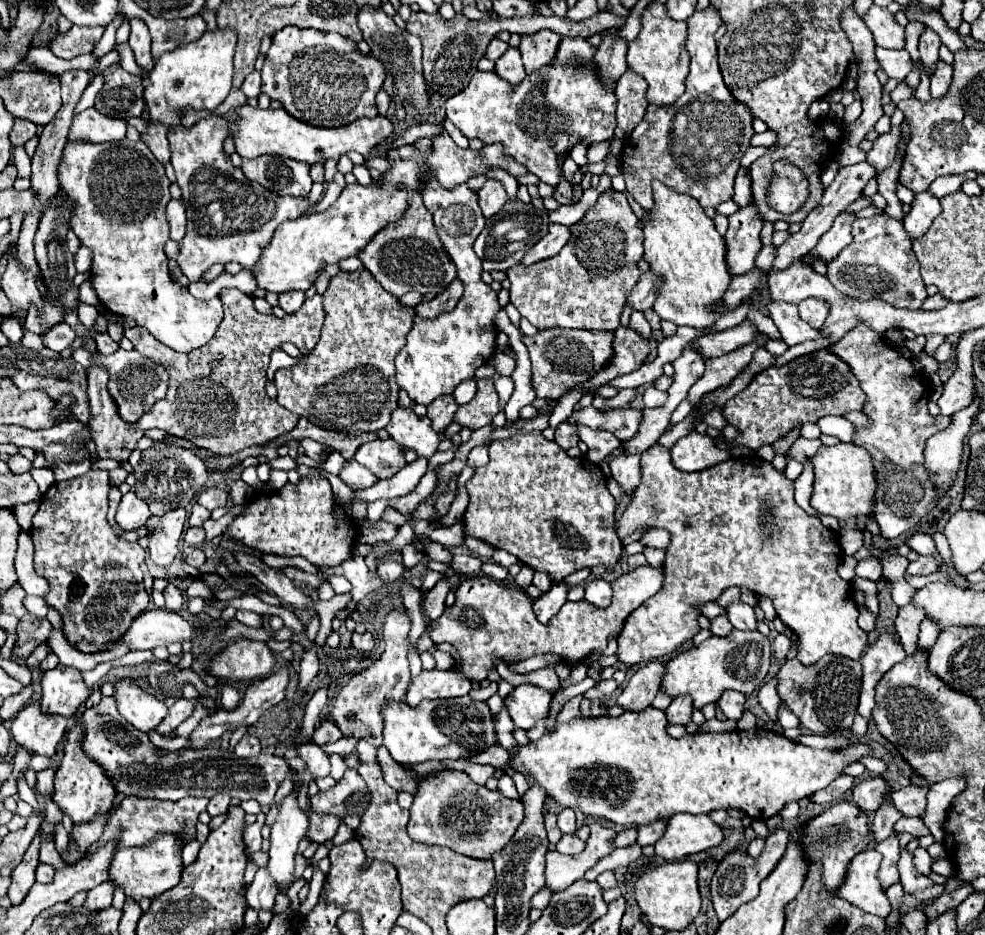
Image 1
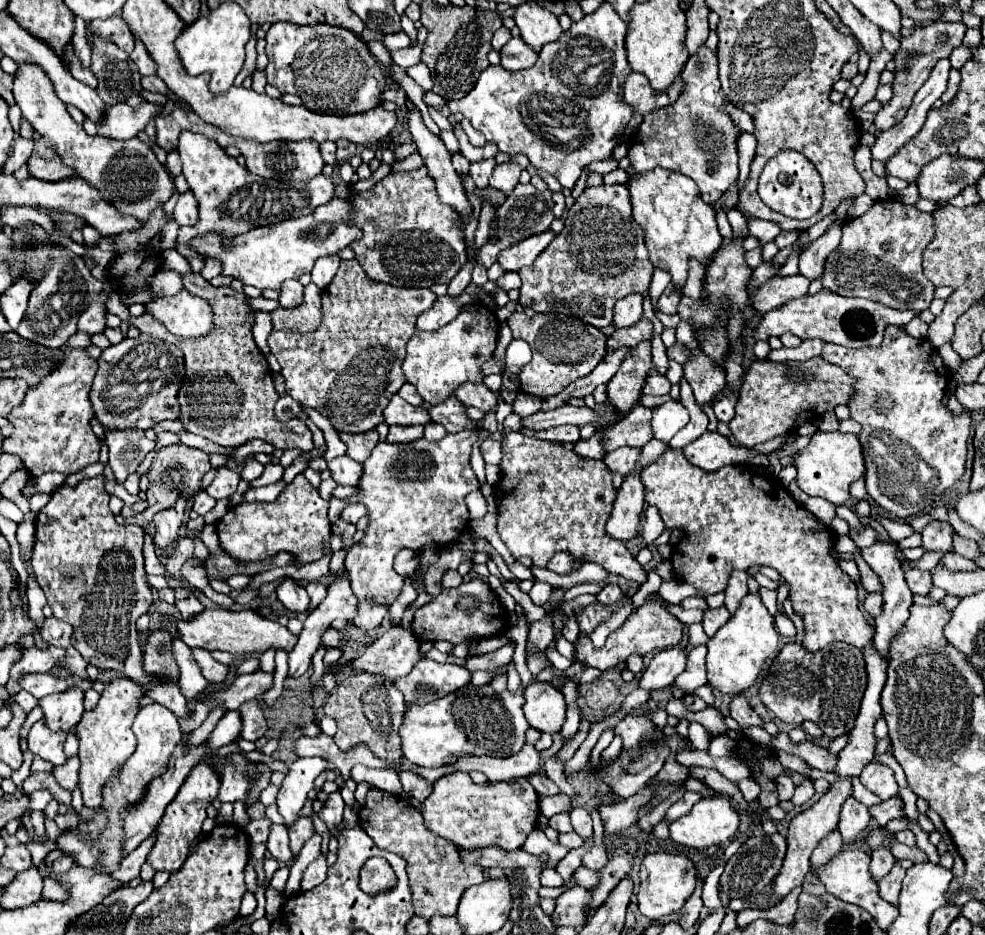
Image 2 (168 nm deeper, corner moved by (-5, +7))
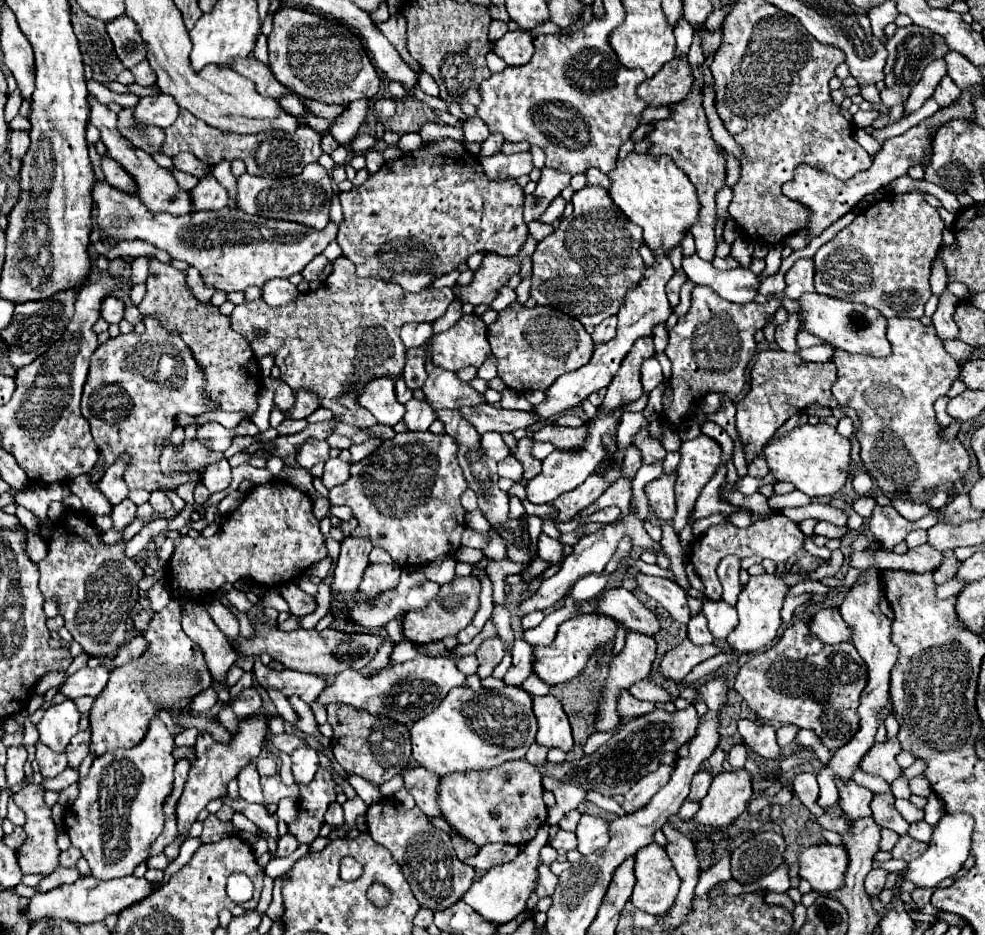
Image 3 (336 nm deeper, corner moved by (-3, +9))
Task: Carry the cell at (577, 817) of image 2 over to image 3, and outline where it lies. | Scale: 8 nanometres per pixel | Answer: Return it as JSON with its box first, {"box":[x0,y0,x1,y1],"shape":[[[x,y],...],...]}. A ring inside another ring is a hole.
{"box":[576,813,610,855],"shape":[[[582,813],[580,823],[576,827],[576,837],[578,837],[576,849],[582,855],[590,855],[592,851],[606,847],[608,845],[608,827],[610,827],[610,819]]]}

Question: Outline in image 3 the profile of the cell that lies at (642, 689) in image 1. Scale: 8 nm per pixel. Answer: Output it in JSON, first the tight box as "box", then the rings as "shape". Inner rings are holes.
{"box":[660,637,731,679],"shape":[[[686,637],[682,645],[678,645],[676,649],[670,651],[670,655],[664,655],[662,663],[660,663],[660,671],[662,675],[670,677],[670,679],[682,679],[686,677],[698,663],[714,657],[720,653],[731,653],[729,647],[718,647],[718,645],[704,645],[704,647],[694,647],[694,643]]]}

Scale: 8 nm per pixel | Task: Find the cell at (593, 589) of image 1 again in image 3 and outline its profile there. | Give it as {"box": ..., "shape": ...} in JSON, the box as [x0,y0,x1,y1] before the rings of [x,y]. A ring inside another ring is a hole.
{"box":[598,587,662,635],"shape":[[[622,587],[604,591],[604,595],[598,601],[598,611],[614,619],[622,619],[630,629],[646,635],[656,635],[662,631],[656,615],[648,611],[628,589]]]}

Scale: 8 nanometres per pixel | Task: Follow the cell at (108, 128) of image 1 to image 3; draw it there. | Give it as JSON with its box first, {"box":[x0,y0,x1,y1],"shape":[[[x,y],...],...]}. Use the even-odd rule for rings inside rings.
{"box":[136,95,178,129],"shape":[[[150,95],[150,97],[142,97],[138,107],[136,107],[136,121],[138,123],[154,123],[162,129],[170,127],[176,119],[178,119],[178,103],[176,99],[172,99],[172,95]]]}

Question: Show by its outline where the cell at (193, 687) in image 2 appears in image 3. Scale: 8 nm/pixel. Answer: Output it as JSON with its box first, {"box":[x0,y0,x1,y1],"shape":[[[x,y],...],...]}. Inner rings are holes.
{"box":[190,689,218,715],"shape":[[[206,689],[202,693],[196,695],[196,699],[192,699],[190,703],[190,711],[192,715],[202,715],[204,711],[208,711],[210,707],[214,707],[218,703],[218,695],[214,689]]]}

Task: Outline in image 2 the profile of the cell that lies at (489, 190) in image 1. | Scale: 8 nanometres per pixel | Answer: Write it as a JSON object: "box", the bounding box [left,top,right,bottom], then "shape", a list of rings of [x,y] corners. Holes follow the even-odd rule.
{"box":[490,163,522,195],"shape":[[[504,163],[504,165],[496,165],[494,173],[490,175],[490,187],[510,195],[512,189],[518,185],[518,177],[520,177],[522,167],[518,167],[516,163]]]}

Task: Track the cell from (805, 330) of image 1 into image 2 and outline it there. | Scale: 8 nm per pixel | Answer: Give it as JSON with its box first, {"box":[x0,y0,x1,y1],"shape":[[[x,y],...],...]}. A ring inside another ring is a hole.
{"box":[754,275,810,313],"shape":[[[792,275],[784,279],[770,279],[762,285],[754,295],[754,309],[760,313],[768,313],[772,309],[780,309],[788,301],[798,299],[807,294],[810,281],[802,275]]]}

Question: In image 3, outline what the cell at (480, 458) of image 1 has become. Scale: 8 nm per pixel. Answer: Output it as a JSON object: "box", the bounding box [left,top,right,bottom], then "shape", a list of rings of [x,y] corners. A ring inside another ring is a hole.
{"box":[480,433,510,461],"shape":[[[484,433],[482,439],[480,439],[480,445],[482,445],[482,451],[488,457],[492,457],[494,461],[502,461],[502,459],[506,459],[510,455],[508,445],[504,443],[500,433]]]}

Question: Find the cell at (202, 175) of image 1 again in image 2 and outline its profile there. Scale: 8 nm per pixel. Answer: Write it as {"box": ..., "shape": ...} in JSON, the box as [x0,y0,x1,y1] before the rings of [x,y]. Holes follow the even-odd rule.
{"box":[176,131,334,259],"shape":[[[182,131],[178,137],[178,147],[182,159],[182,175],[186,177],[196,201],[198,201],[198,223],[190,227],[180,227],[176,251],[184,259],[202,259],[198,251],[192,247],[194,237],[206,233],[218,233],[222,239],[222,249],[232,249],[232,239],[244,231],[250,231],[254,225],[270,225],[290,217],[302,217],[312,213],[312,209],[328,203],[334,197],[334,183],[318,175],[312,181],[298,183],[280,183],[274,179],[262,179],[250,173],[246,167],[240,167],[238,161],[216,143],[206,139],[204,135]]]}

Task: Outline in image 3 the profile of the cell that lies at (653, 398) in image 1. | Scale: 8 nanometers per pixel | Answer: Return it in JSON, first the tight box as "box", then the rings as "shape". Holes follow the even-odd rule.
{"box":[640,357,662,393],"shape":[[[656,357],[646,359],[640,367],[640,381],[644,387],[644,393],[650,393],[652,389],[656,389],[662,383],[662,367],[656,361]]]}

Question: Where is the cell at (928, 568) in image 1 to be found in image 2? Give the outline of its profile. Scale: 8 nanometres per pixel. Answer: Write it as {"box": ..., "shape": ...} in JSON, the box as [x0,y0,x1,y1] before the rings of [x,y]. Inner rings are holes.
{"box":[920,521,952,553],"shape":[[[930,521],[920,535],[922,535],[922,547],[924,547],[924,551],[942,551],[942,553],[950,551],[952,527],[948,523]]]}

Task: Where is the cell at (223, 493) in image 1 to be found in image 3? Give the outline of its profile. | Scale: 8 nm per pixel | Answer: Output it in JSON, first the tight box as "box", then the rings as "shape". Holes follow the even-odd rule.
{"box":[202,459,230,493],"shape":[[[220,459],[218,463],[208,465],[204,469],[204,475],[202,475],[202,485],[210,493],[218,493],[218,491],[228,489],[228,485],[230,485],[230,465],[228,465],[228,461]]]}

